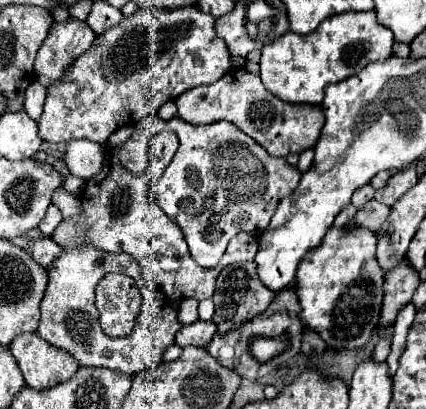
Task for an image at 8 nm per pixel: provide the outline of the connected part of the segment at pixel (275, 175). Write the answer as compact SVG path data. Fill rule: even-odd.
M147 115L133 125L133 135L121 147L121 163L131 173L141 173L147 167L149 137L169 129L179 139L179 149L169 167L151 189L153 201L167 213L167 217L183 231L191 257L201 267L215 267L227 243L237 233L259 237L269 225L277 203L297 187L301 171L291 167L285 157L269 155L253 137L237 129L229 121L211 125L193 125L181 117L163 121L159 115Z

